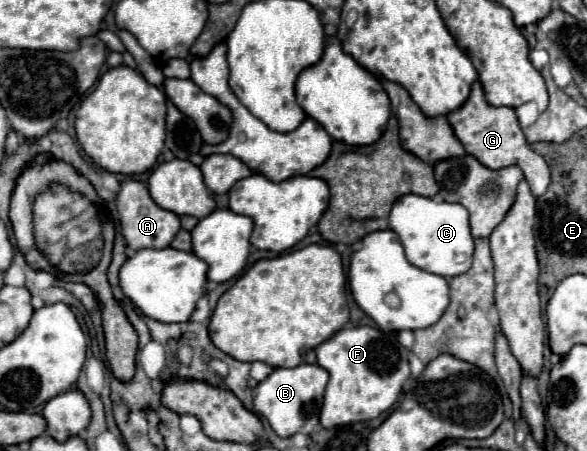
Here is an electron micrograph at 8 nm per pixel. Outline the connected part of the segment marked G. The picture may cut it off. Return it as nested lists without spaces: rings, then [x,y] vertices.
[[[475,81],[471,85],[471,93],[469,93],[467,101],[459,109],[451,111],[447,115],[447,119],[453,125],[453,131],[457,133],[465,151],[469,155],[477,157],[485,167],[501,169],[501,167],[517,165],[523,171],[523,175],[525,175],[525,179],[527,179],[535,197],[539,197],[547,191],[551,179],[549,179],[549,167],[547,167],[545,159],[529,147],[523,131],[519,129],[517,115],[511,107],[493,107],[485,101],[485,95],[483,95],[483,89],[481,89],[479,81]]]

